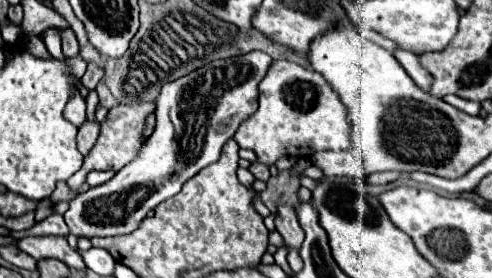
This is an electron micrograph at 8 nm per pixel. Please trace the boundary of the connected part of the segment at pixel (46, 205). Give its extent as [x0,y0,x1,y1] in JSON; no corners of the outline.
[34,199,54,222]

